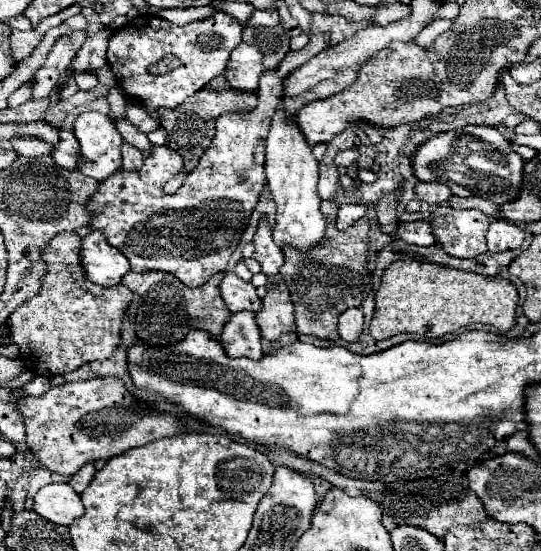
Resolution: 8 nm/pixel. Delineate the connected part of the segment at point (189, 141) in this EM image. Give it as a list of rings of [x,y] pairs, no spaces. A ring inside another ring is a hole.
[[[220,75],[220,77],[216,77],[216,81],[210,81],[210,85],[206,85],[204,89],[200,89],[192,97],[188,97],[176,109],[172,109],[172,111],[170,109],[160,109],[158,111],[158,123],[168,133],[166,147],[180,153],[182,161],[184,161],[182,171],[164,185],[164,191],[166,193],[176,193],[183,184],[186,175],[196,167],[202,153],[210,147],[210,141],[214,139],[214,123],[220,115],[224,115],[228,111],[248,113],[250,109],[254,109],[254,105],[256,105],[256,95],[254,93],[238,93],[238,91],[230,89],[228,81]]]

